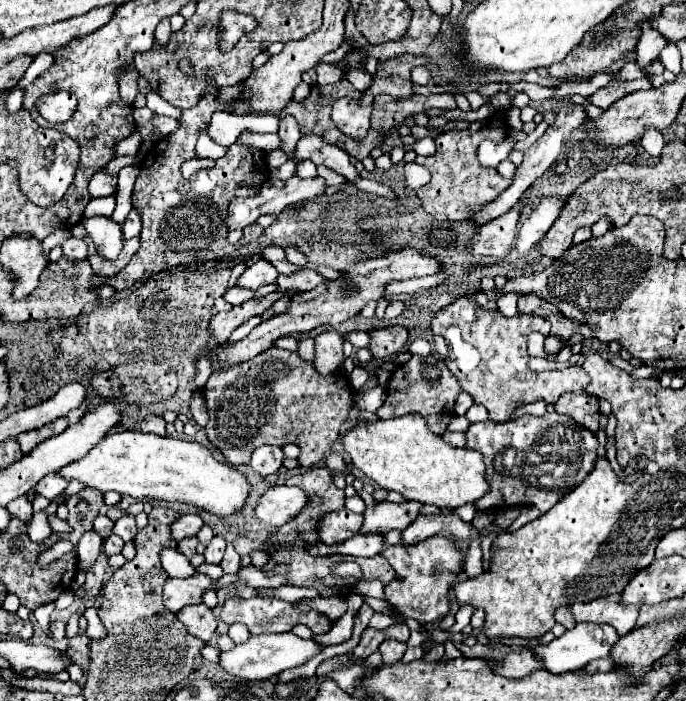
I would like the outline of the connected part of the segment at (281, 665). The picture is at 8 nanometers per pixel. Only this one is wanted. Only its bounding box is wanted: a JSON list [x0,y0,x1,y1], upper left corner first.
[219,633,321,681]

